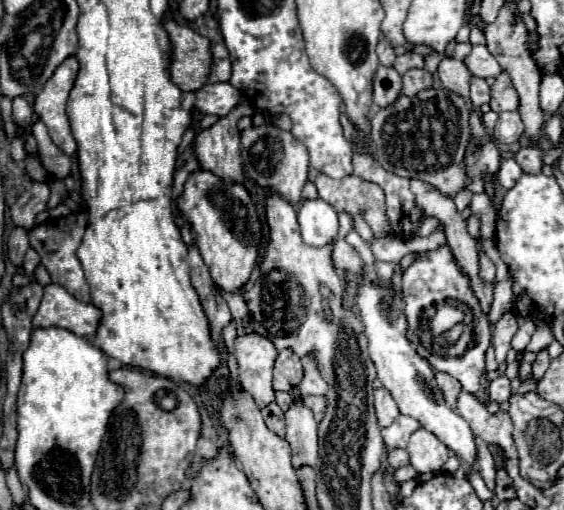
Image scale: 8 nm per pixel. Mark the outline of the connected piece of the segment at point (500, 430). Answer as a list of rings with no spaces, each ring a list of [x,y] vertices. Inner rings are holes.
[[[461,391],[455,413],[459,413],[471,427],[475,437],[481,437],[485,443],[493,443],[505,451],[505,457],[517,457],[517,449],[511,437],[511,419],[507,413],[497,411],[491,415],[487,407],[471,393]]]

